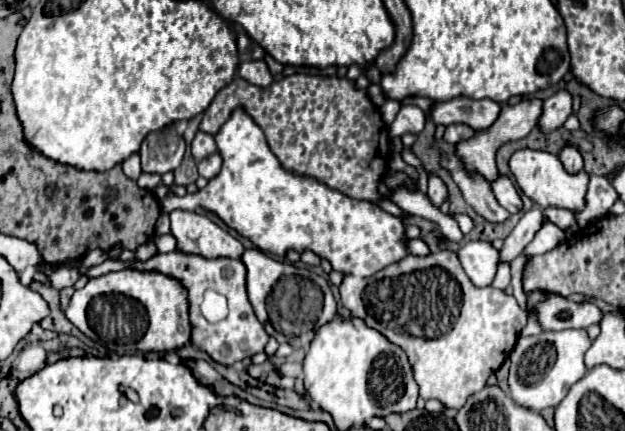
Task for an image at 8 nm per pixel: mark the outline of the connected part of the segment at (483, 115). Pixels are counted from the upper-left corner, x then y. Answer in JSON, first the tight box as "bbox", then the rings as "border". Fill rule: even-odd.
{"bbox":[429,97,499,131],"border":[[[455,97],[449,101],[437,101],[429,109],[429,119],[435,125],[453,125],[453,123],[465,123],[475,131],[481,131],[499,115],[499,105],[491,99],[467,99],[467,97]]]}

